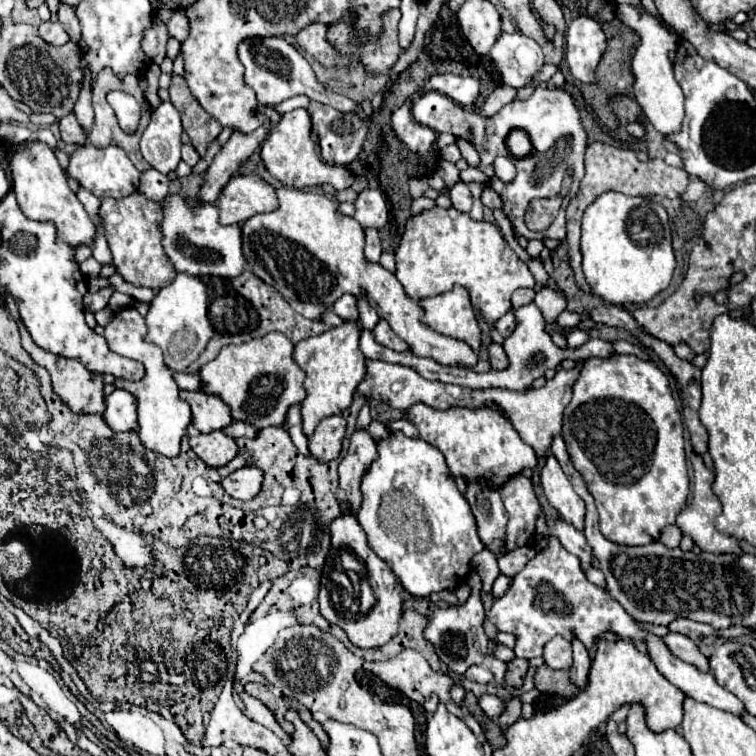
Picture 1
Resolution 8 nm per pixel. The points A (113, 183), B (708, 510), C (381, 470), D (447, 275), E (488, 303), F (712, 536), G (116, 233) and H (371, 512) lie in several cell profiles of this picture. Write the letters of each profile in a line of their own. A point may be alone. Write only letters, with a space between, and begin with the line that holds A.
A
B F
C H
D E
G

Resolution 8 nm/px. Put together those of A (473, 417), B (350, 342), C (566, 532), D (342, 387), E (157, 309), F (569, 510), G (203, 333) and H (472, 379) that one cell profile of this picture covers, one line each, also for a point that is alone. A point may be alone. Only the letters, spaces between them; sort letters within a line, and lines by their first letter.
A
B D
C
E G
F
H

